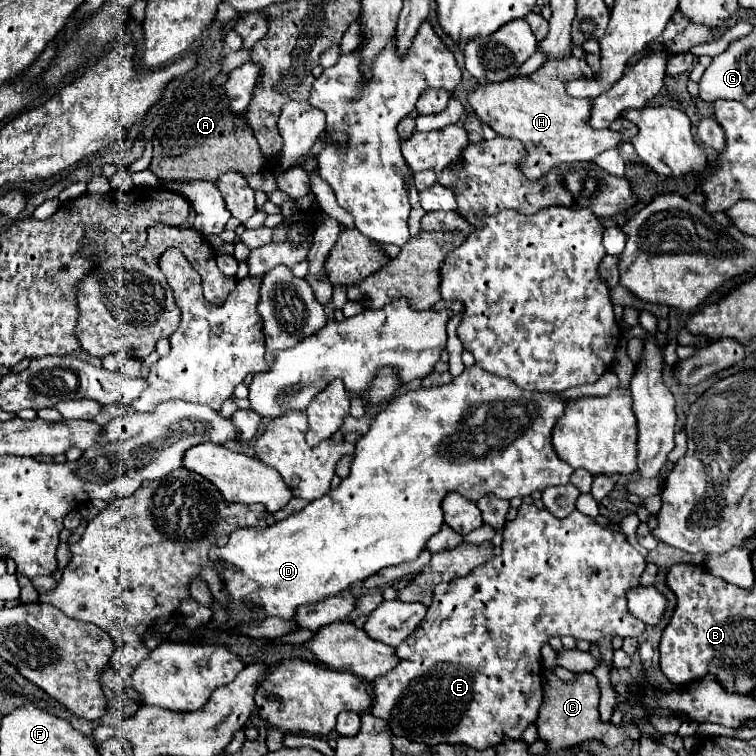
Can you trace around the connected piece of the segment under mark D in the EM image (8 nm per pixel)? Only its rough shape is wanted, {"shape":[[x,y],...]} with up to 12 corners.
{"shape":[[472,365],[210,557],[232,625],[414,561],[460,493],[566,485],[568,397]]}

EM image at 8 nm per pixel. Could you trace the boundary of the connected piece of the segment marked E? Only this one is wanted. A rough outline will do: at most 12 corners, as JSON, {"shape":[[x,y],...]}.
{"shape":[[522,503],[440,583],[372,713],[496,747],[542,705],[550,637],[640,637],[646,559]]}

